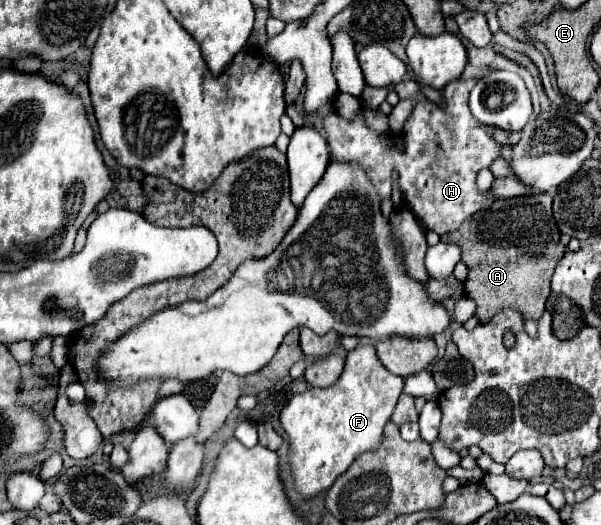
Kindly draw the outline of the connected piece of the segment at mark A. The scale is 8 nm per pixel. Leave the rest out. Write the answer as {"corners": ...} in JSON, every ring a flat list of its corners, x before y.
{"corners":[[551,194,501,198,491,208,469,216,455,232,441,236,443,242,461,246,461,260,469,268,465,296,477,302,475,316,481,324,491,322,495,314,509,306,519,308,525,320,537,320,545,312,553,270,565,254,553,220,551,200]]}

